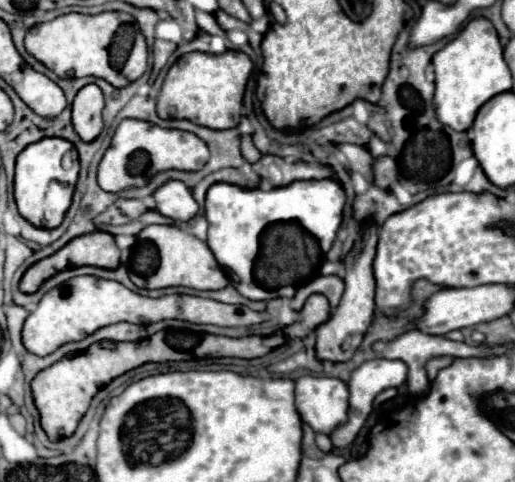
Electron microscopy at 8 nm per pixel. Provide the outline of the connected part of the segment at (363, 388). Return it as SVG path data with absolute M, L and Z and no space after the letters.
M375 358L375 360L369 360L369 362L361 364L359 368L355 368L353 374L351 374L351 380L349 380L349 392L351 392L351 398L349 398L349 420L345 424L341 424L337 430L331 432L333 446L335 448L347 448L347 446L351 446L355 442L359 430L363 428L367 416L373 410L375 396L379 392L387 390L387 388L399 388L401 384L405 384L405 380L407 380L407 366L401 360Z

